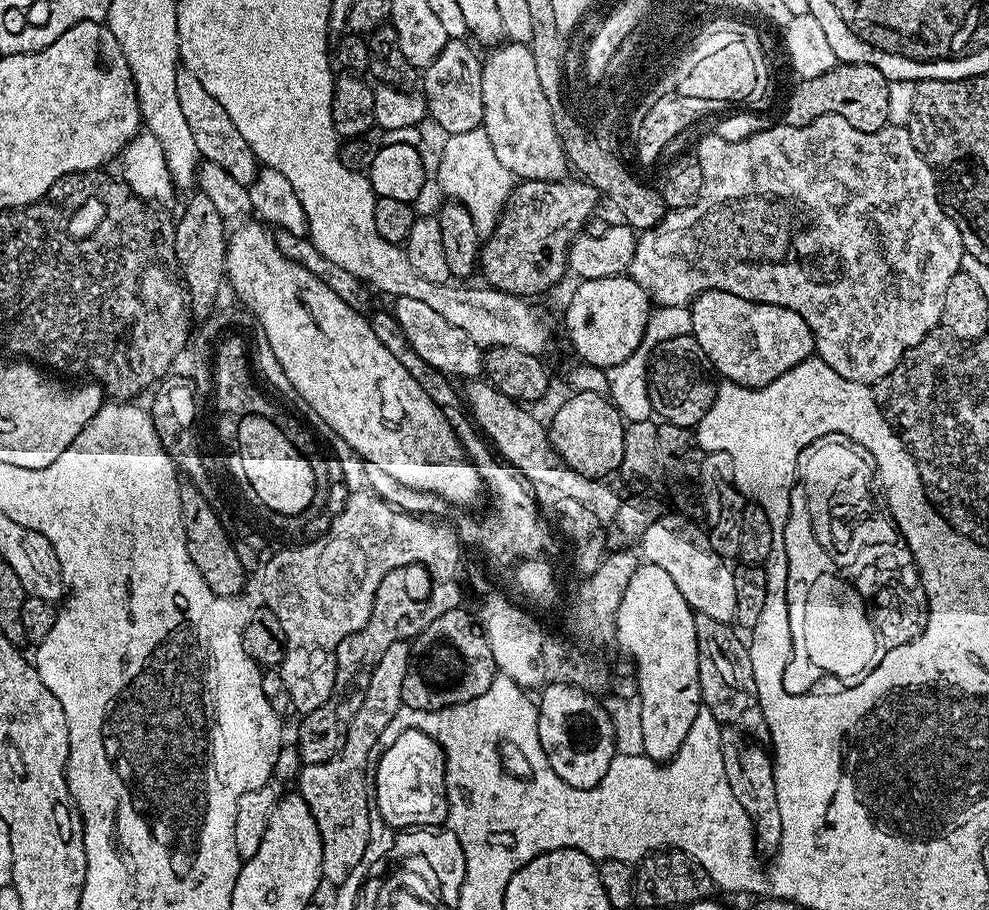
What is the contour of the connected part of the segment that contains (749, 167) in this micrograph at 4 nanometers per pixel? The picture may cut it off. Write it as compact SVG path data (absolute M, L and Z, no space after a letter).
M819 116L806 126L776 122L770 128L754 133L742 141L726 141L720 136L709 134L700 141L695 141L694 154L702 166L704 179L704 189L698 202L694 206L665 211L664 217L655 226L639 233L634 258L627 270L627 275L638 282L638 286L642 286L653 305L683 308L691 305L706 290L724 290L738 294L738 298L794 310L794 314L802 314L802 318L806 318L806 326L810 326L815 355L824 360L830 370L842 374L842 378L850 378L869 386L886 378L886 374L890 374L890 370L894 370L894 366L898 366L898 362L903 360L909 350L918 346L922 338L937 331L942 302L946 298L946 286L950 278L961 271L966 253L958 226L940 203L936 173L914 146L907 127L885 126L876 132L863 132L850 126L846 118Z

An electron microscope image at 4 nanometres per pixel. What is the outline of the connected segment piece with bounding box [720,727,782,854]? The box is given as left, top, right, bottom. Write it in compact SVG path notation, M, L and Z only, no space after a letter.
M721 727L722 762L725 764L726 779L730 782L735 798L749 815L753 824L757 853L774 854L782 842L782 814L778 810L778 790L774 782L772 757L764 752L751 736L745 736L736 728Z

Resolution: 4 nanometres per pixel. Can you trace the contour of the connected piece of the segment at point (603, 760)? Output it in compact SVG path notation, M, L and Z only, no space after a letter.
M547 683L538 696L538 738L554 774L575 788L598 786L615 758L615 730L597 697L566 683Z

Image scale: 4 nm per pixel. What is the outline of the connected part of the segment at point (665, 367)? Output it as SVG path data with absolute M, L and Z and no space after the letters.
M692 335L663 341L653 350L648 362L651 411L665 424L695 429L716 397L718 380L715 375L708 376L708 372L710 373L710 365L706 354L702 354L702 346L698 346Z

